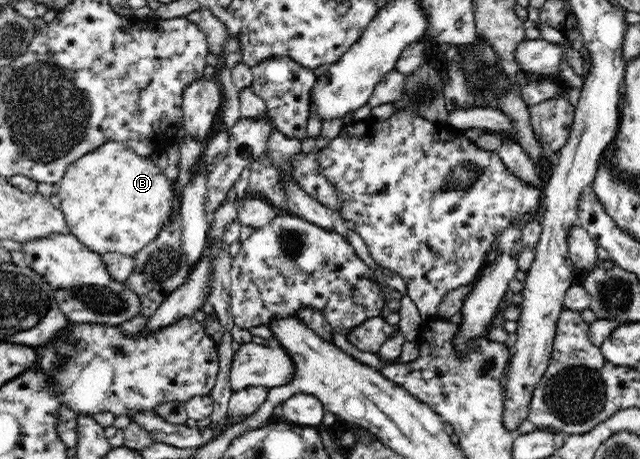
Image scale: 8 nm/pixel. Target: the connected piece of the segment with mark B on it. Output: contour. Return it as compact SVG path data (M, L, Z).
M113 141L104 142L98 149L74 160L64 172L55 194L61 199L60 209L67 221L67 232L74 234L91 251L103 255L107 252L125 254L134 258L139 250L151 244L161 227L171 218L173 208L173 182L169 181L150 158L141 157L131 147Z

